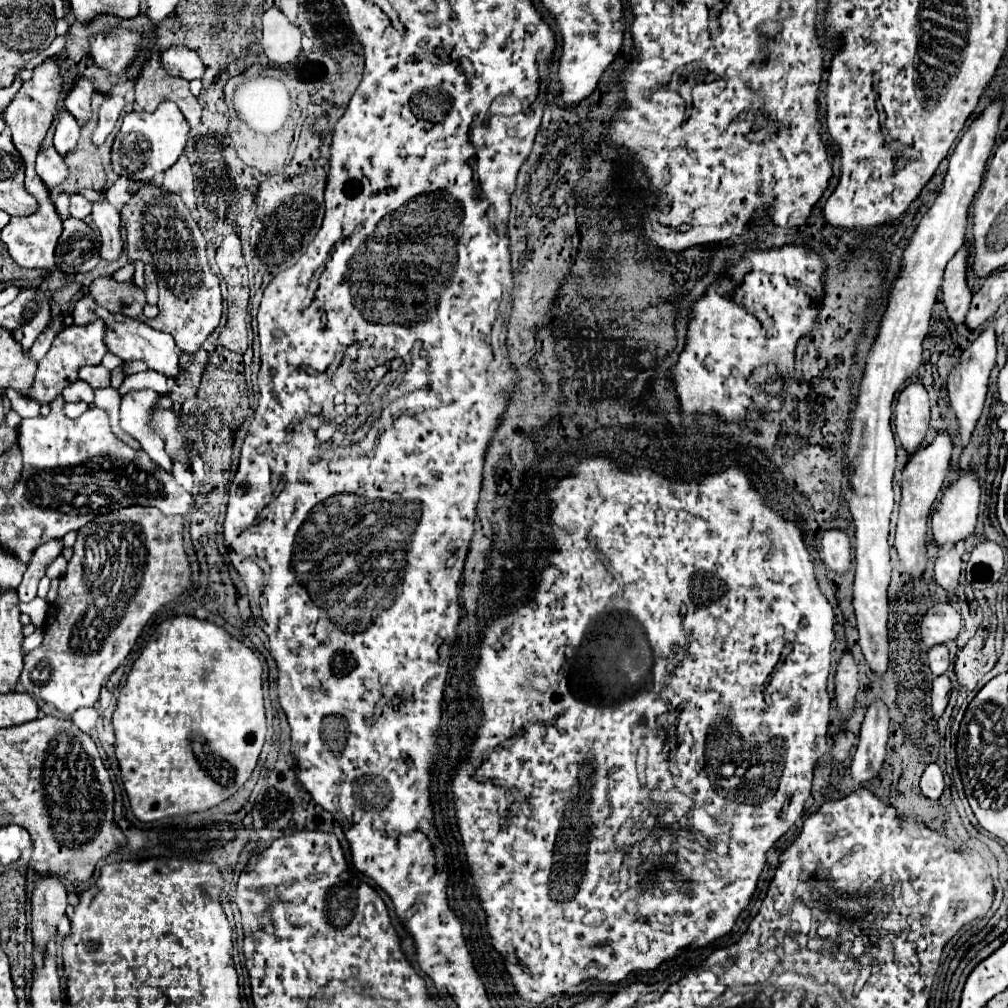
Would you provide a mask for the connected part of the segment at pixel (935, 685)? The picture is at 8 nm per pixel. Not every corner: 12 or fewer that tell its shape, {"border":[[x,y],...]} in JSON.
{"border":[[950,677],[932,681],[932,711],[942,715],[950,697]]}

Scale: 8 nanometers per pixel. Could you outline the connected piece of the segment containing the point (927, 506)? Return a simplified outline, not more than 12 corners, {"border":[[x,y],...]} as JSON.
{"border":[[938,431],[902,469],[894,547],[912,577],[926,567],[928,515],[952,457]]}

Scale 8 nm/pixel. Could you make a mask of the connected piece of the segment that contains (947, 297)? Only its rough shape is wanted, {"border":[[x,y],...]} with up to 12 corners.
{"border":[[970,243],[948,261],[942,281],[946,311],[962,323],[972,303],[966,283]]}

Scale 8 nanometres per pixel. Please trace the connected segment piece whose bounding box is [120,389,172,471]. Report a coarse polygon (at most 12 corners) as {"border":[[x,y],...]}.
{"border":[[150,389],[122,395],[120,427],[154,463],[172,471],[162,437],[148,417],[158,393]]}

